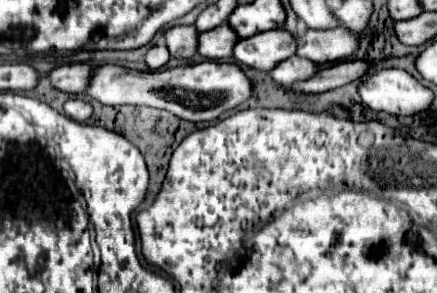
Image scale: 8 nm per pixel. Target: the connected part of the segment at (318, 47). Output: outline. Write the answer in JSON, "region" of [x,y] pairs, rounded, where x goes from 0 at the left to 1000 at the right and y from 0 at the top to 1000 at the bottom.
{"region":[[[771,89],[757,102],[703,102],[703,116],[684,123],[680,184],[725,218],[767,218],[776,205],[803,198],[822,164],[822,123],[789,89]]]}

